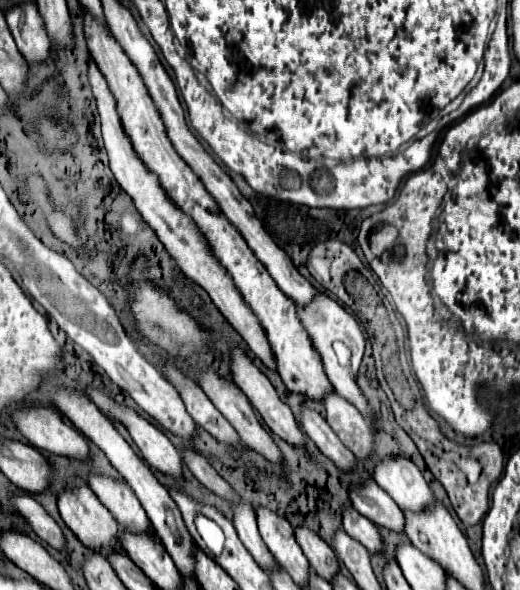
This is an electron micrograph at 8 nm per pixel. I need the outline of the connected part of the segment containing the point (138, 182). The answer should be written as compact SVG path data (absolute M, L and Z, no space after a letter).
M89 58L89 84L91 84L93 96L97 100L97 110L99 110L99 116L101 116L105 150L109 154L109 166L111 166L111 172L115 174L115 180L133 198L139 214L145 218L145 222L161 238L161 242L165 244L169 254L175 258L177 266L189 278L193 278L201 288L207 290L207 294L211 296L213 304L227 318L227 322L241 334L241 338L247 342L249 350L269 370L275 370L277 362L273 362L273 352L269 350L269 342L265 338L265 330L261 330L261 322L257 322L253 310L249 310L247 302L241 298L241 292L233 286L233 278L229 278L229 274L225 274L225 268L221 266L221 262L217 262L217 256L213 254L213 250L209 250L209 244L205 242L205 238L201 238L201 232L197 230L197 224L179 206L175 206L171 202L171 198L169 198L169 194L165 194L165 188L161 186L159 178L151 170L147 170L145 164L141 164L141 158L137 158L137 152L133 150L133 144L129 142L129 136L125 134L125 130L121 126L119 114L117 114L117 102L115 102L107 82L105 82L105 76L99 72L97 64L93 62L93 58Z

